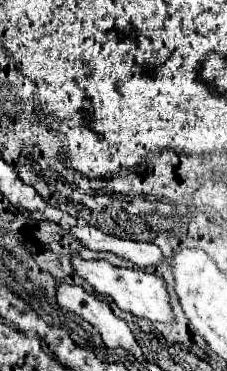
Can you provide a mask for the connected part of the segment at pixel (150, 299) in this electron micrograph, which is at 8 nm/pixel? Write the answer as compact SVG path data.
M77 252L71 254L71 266L75 270L75 276L87 280L95 292L109 296L121 310L131 312L133 316L145 318L155 324L159 324L159 322L175 324L175 314L169 304L169 292L167 292L163 278L149 274L141 268L119 268L119 266L109 264L107 260L85 260Z

